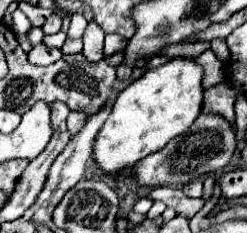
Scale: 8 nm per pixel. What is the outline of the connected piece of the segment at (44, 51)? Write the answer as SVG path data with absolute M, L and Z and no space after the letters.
M35 45L31 51L29 51L29 61L33 65L51 65L55 63L63 53L59 49L51 49L47 45Z

